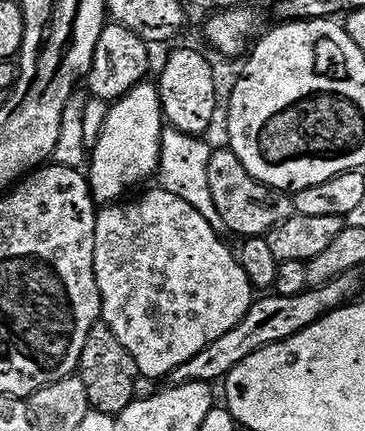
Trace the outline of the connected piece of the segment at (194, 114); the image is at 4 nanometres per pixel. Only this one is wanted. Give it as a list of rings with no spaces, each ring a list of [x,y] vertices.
[[[180,48],[169,54],[160,72],[158,87],[165,121],[187,136],[203,137],[216,116],[216,76],[212,73],[211,62],[192,48]]]

